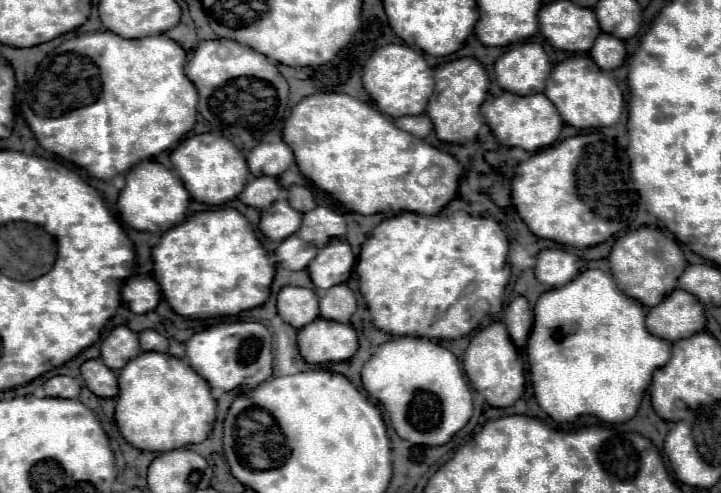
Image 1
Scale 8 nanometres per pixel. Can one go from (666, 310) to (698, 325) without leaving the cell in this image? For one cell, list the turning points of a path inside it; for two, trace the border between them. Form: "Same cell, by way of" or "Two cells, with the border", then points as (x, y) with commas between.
Same cell, by way of (681, 320)

